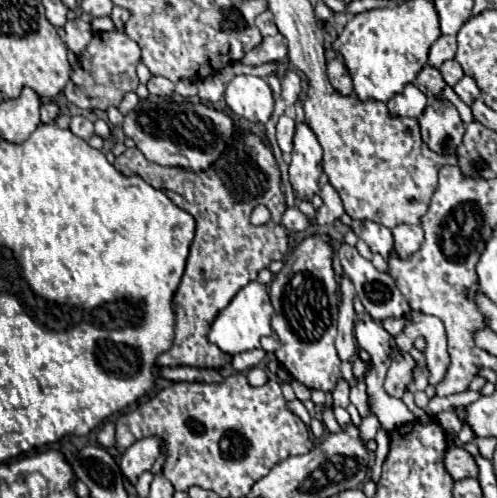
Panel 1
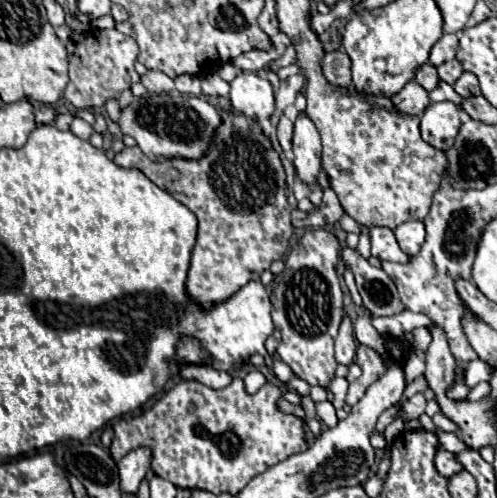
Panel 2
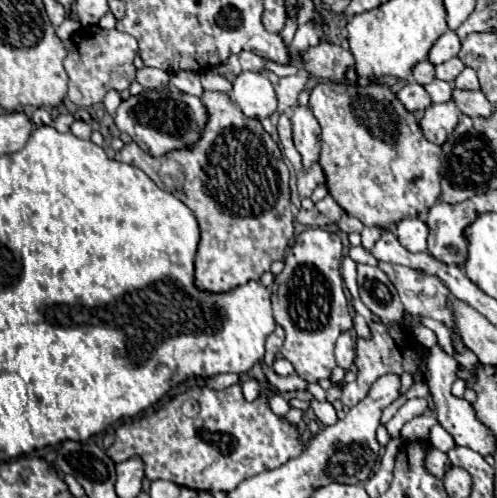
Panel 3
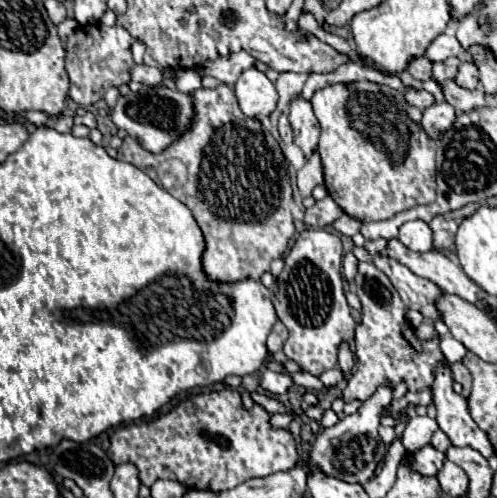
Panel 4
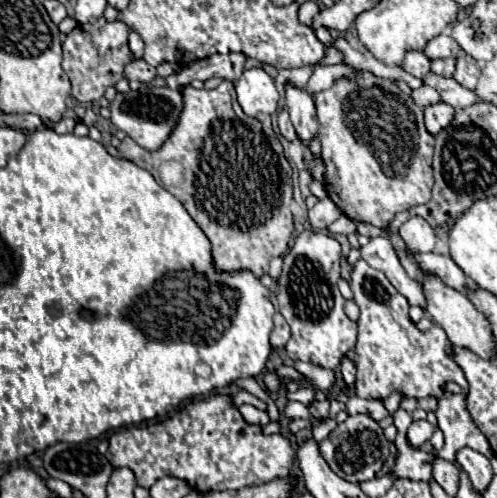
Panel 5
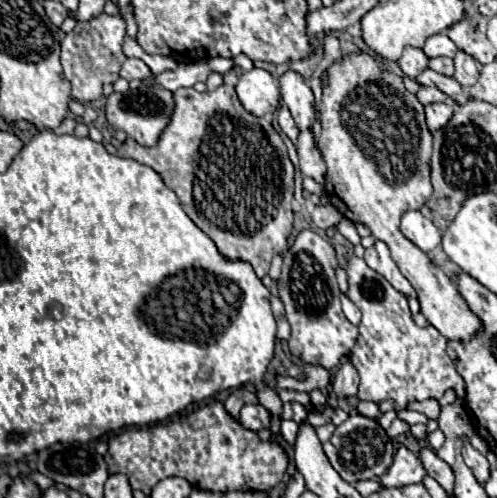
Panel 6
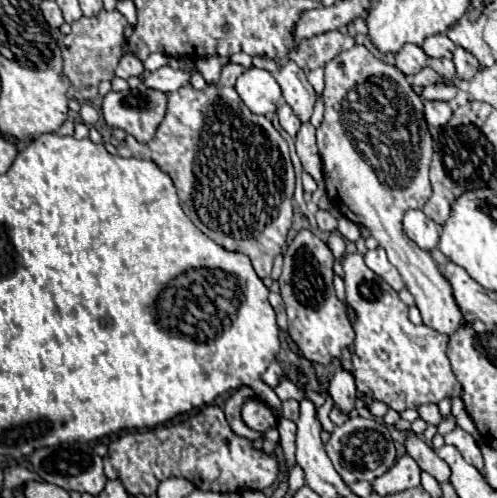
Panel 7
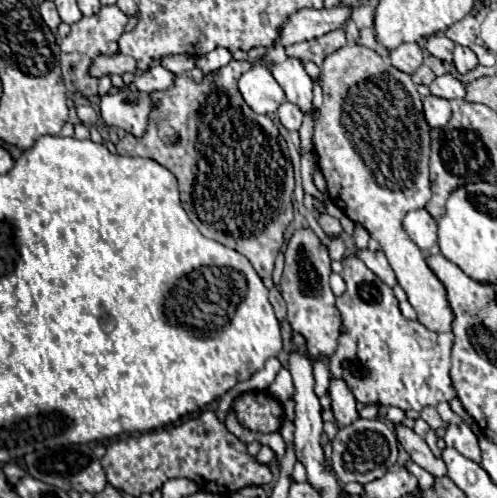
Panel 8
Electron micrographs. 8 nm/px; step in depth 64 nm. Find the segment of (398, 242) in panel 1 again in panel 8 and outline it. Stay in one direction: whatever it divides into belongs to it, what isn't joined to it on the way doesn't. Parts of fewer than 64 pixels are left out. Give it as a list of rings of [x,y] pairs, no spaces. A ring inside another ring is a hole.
[[[412,210],[404,218],[404,230],[410,236],[410,240],[422,248],[430,250],[436,244],[436,220],[426,210]]]

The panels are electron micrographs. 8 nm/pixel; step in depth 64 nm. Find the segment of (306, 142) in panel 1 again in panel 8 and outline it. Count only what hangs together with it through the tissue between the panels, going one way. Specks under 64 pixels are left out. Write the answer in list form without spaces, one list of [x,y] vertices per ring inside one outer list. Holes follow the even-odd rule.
[[[275,47],[270,51],[274,63],[272,76],[282,86],[286,100],[298,104],[302,112],[310,110],[312,104],[312,80],[306,74],[302,62],[298,58],[289,58],[284,48]]]

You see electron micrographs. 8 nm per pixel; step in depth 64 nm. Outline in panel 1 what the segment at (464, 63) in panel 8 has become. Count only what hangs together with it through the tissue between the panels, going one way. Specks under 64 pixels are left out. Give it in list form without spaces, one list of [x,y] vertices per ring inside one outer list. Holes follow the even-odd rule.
[[[464,76],[464,78],[454,86],[454,92],[456,92],[466,104],[472,104],[476,98],[480,98],[478,84],[476,84],[476,80],[472,80],[470,76]]]

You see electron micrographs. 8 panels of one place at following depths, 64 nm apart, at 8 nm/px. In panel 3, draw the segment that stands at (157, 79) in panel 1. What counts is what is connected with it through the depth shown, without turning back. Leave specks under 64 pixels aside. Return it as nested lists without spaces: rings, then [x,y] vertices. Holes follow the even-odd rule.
[[[144,66],[144,68],[136,70],[136,80],[138,80],[144,88],[156,90],[156,88],[168,86],[170,76],[168,76],[164,70],[158,70],[158,68],[146,68],[146,66]]]

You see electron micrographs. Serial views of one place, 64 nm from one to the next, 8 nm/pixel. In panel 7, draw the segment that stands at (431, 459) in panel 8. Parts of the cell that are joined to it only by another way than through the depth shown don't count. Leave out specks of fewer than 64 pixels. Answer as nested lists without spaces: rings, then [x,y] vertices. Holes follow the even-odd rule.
[[[408,434],[404,446],[406,446],[406,452],[416,460],[416,464],[418,464],[424,472],[432,474],[438,482],[446,482],[446,480],[450,478],[450,468],[448,468],[448,464],[446,464],[442,458],[438,458],[436,452],[434,452],[420,436]]]

